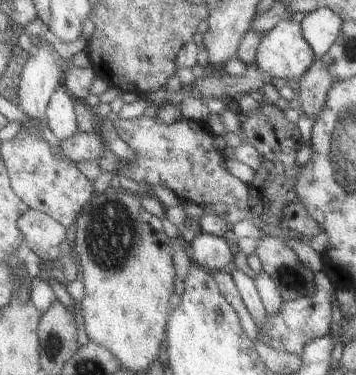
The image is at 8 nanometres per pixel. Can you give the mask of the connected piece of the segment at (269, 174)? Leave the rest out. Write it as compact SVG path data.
M261 103L260 107L241 125L241 139L250 143L261 153L263 162L256 168L256 179L249 183L249 210L267 224L292 229L304 239L323 232L315 219L307 214L305 205L297 199L295 183L300 169L296 152L302 147L303 139L295 123L289 122L282 110L274 104Z

